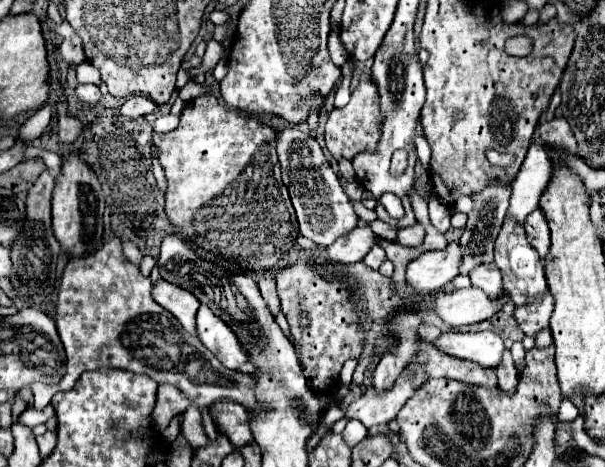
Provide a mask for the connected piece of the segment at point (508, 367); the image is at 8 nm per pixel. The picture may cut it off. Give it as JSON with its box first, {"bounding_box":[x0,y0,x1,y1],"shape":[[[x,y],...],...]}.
{"bounding_box":[496,348,519,396],"shape":[[[508,348],[504,352],[502,363],[496,367],[496,374],[499,388],[507,395],[512,396],[518,384],[519,373]]]}

